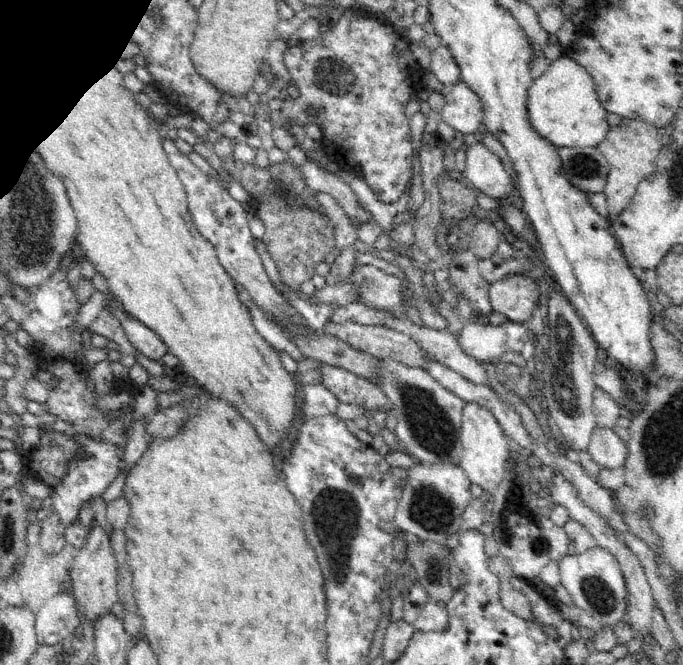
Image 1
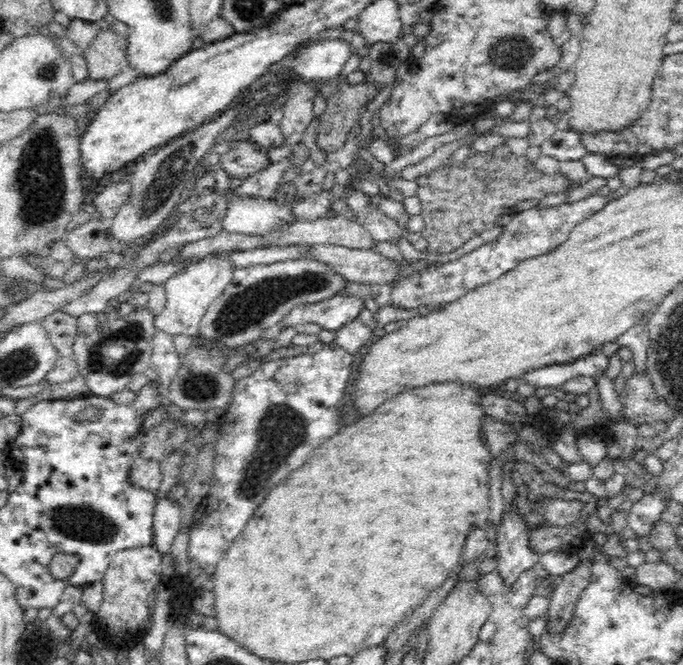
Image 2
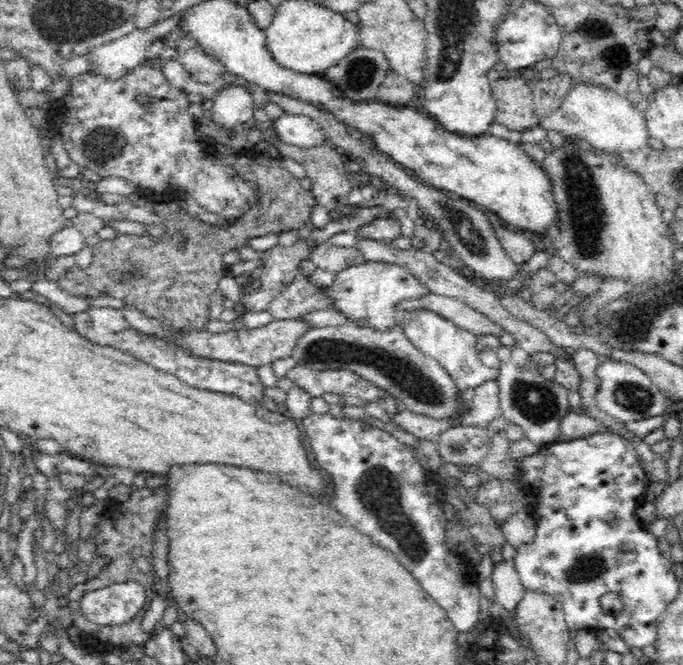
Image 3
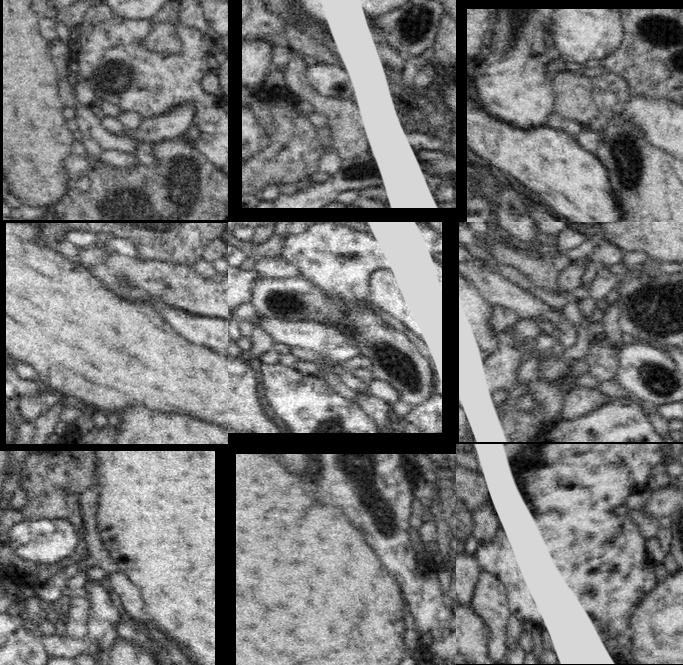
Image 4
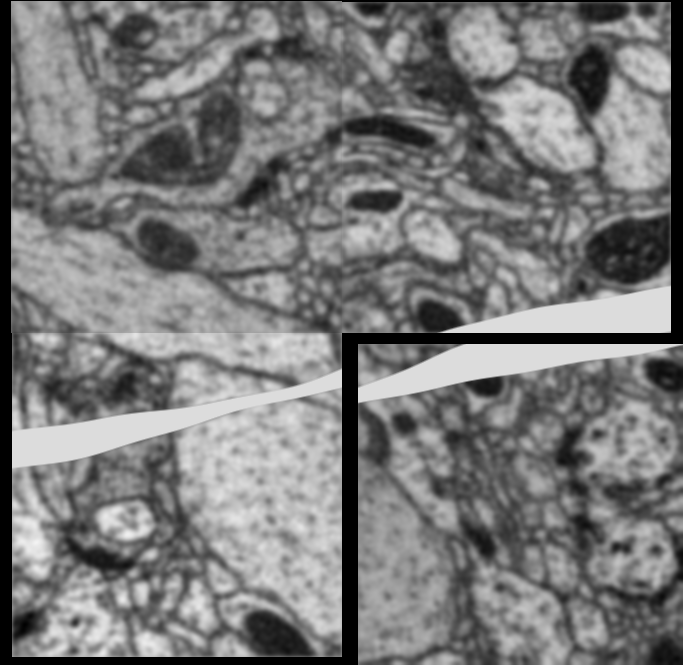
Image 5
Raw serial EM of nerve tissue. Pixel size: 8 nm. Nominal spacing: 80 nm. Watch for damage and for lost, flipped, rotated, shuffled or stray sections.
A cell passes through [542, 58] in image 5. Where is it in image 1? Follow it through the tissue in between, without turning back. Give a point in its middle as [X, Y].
[677, 275]

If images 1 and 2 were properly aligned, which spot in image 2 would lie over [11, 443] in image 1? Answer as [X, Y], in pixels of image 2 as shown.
[601, 531]

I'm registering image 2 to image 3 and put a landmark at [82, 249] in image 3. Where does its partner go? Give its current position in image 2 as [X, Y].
[548, 155]

